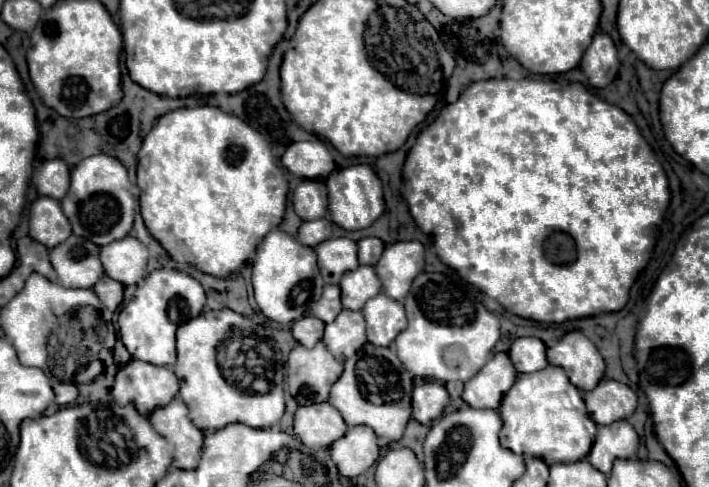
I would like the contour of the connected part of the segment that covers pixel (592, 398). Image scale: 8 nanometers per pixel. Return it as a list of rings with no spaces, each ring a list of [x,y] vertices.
[[[600,380],[598,388],[590,390],[584,394],[584,402],[588,408],[588,414],[594,418],[596,424],[612,424],[614,420],[624,420],[628,416],[632,416],[632,412],[636,410],[636,394],[632,392],[632,388],[628,388],[626,384],[620,384],[616,380]]]

